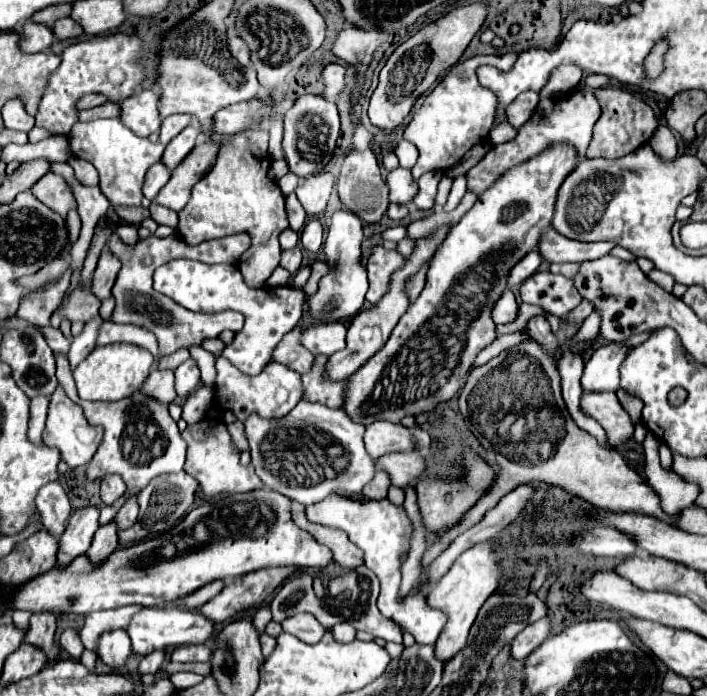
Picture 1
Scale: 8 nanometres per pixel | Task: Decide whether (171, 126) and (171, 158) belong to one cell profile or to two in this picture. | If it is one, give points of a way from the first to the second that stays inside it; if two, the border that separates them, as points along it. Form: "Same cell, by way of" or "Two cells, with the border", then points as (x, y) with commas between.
Two cells, with the border (165, 146), (174, 137), (177, 137), (178, 133), (188, 128), (188, 125), (195, 122)

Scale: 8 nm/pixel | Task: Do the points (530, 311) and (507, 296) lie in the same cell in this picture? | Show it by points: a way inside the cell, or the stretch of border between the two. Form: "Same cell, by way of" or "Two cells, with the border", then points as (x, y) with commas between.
Two cells, with the border (496, 324), (508, 324), (510, 323), (510, 321), (516, 320), (516, 315), (519, 309), (520, 302)

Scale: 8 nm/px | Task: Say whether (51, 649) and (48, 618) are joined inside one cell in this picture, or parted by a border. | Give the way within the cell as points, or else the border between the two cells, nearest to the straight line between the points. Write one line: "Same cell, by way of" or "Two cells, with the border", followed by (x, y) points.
Same cell, by way of (49, 647), (51, 630)

